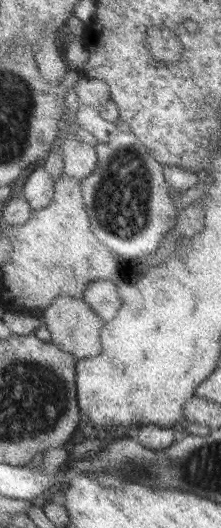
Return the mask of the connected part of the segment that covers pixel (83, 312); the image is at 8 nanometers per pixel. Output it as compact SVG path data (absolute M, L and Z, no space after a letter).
M59 295L39 314L45 328L50 332L50 344L67 352L76 360L80 358L95 357L101 353L99 333L104 320L94 313L94 310L83 300L72 296Z

